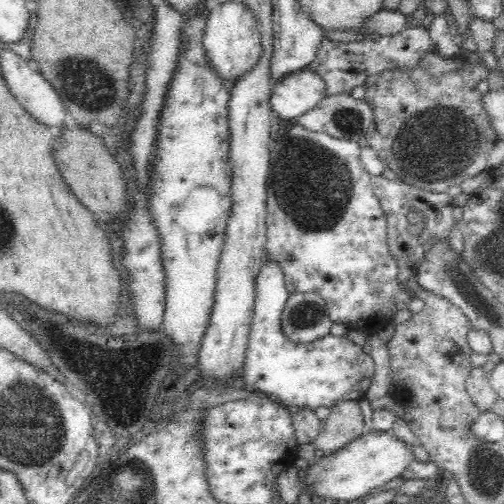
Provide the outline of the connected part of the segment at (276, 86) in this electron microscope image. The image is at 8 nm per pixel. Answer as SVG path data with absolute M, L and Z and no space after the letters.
M303 69L290 75L277 79L273 83L272 90L270 90L270 110L276 112L277 116L283 121L284 125L289 124L292 120L302 116L308 112L310 108L314 108L318 100L322 100L326 96L326 85L322 78L314 72Z

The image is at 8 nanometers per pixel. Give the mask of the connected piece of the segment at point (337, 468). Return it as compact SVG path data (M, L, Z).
M374 429L368 434L361 434L338 451L317 459L317 463L306 470L308 476L305 480L310 493L317 494L322 499L330 497L334 503L350 503L368 496L371 490L402 477L414 460L417 459L409 444L399 440L391 432Z

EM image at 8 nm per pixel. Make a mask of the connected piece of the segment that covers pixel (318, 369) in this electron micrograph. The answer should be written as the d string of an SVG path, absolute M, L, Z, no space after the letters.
M264 256L262 268L255 280L255 307L243 364L244 384L247 390L267 394L272 400L279 400L290 408L310 408L312 411L320 407L332 408L342 401L359 401L364 398L374 376L375 365L371 355L364 353L362 347L352 343L346 335L336 336L330 332L305 345L288 340L280 328L280 312L288 295L282 268Z

